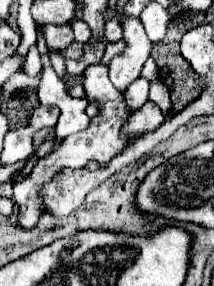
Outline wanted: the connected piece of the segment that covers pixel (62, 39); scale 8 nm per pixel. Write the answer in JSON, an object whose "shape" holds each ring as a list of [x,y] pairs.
{"shape":[[[45,25],[43,35],[49,49],[65,49],[73,41],[71,25]]]}

